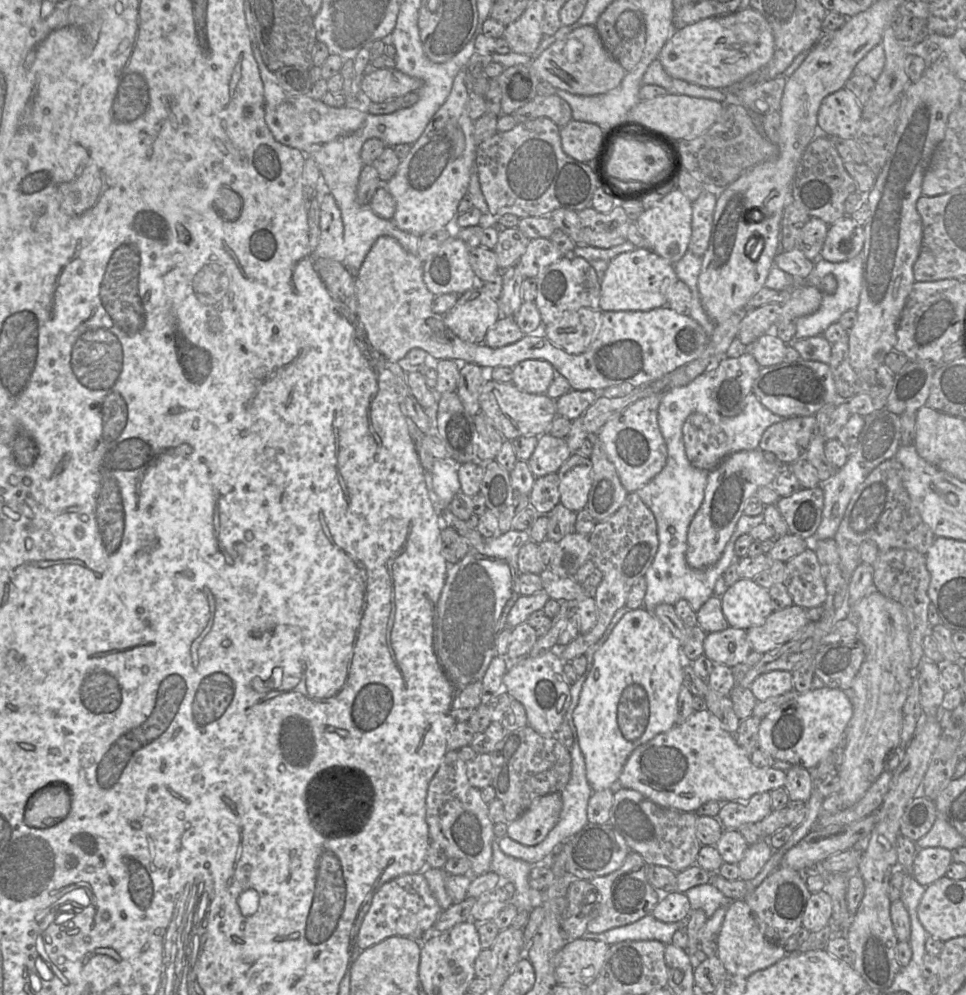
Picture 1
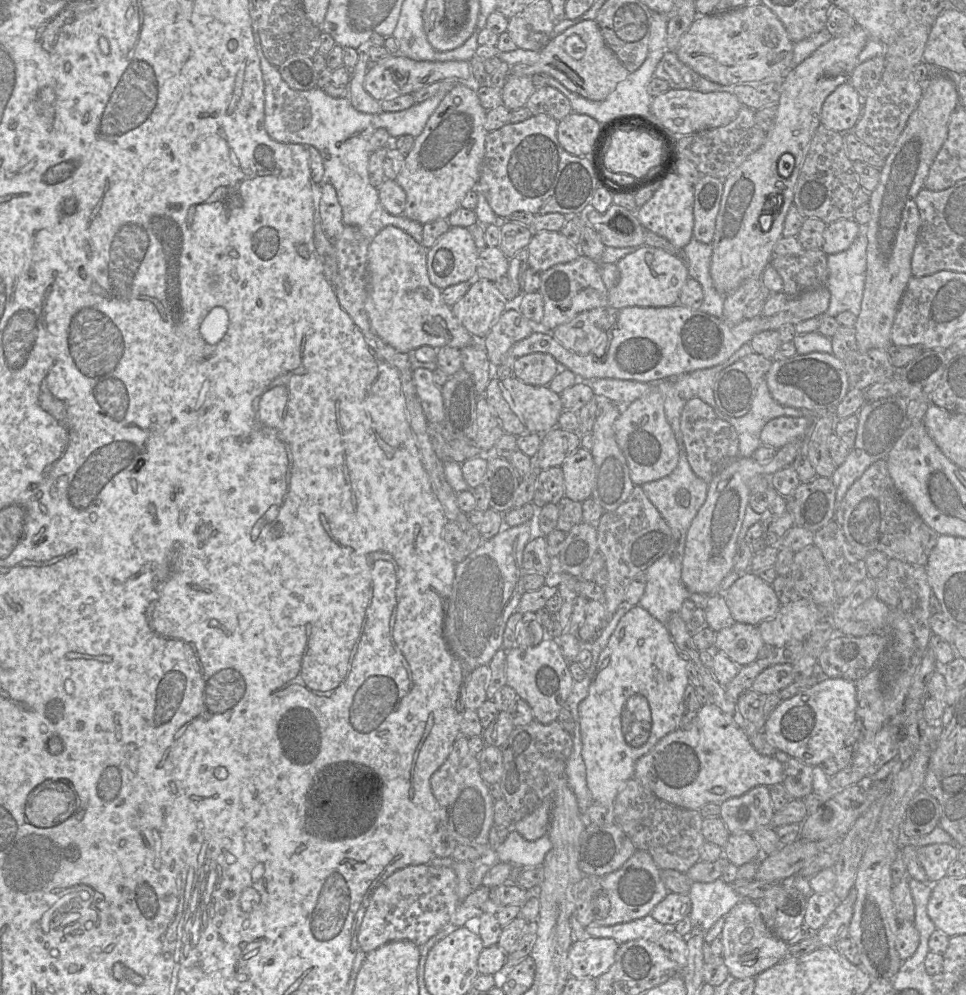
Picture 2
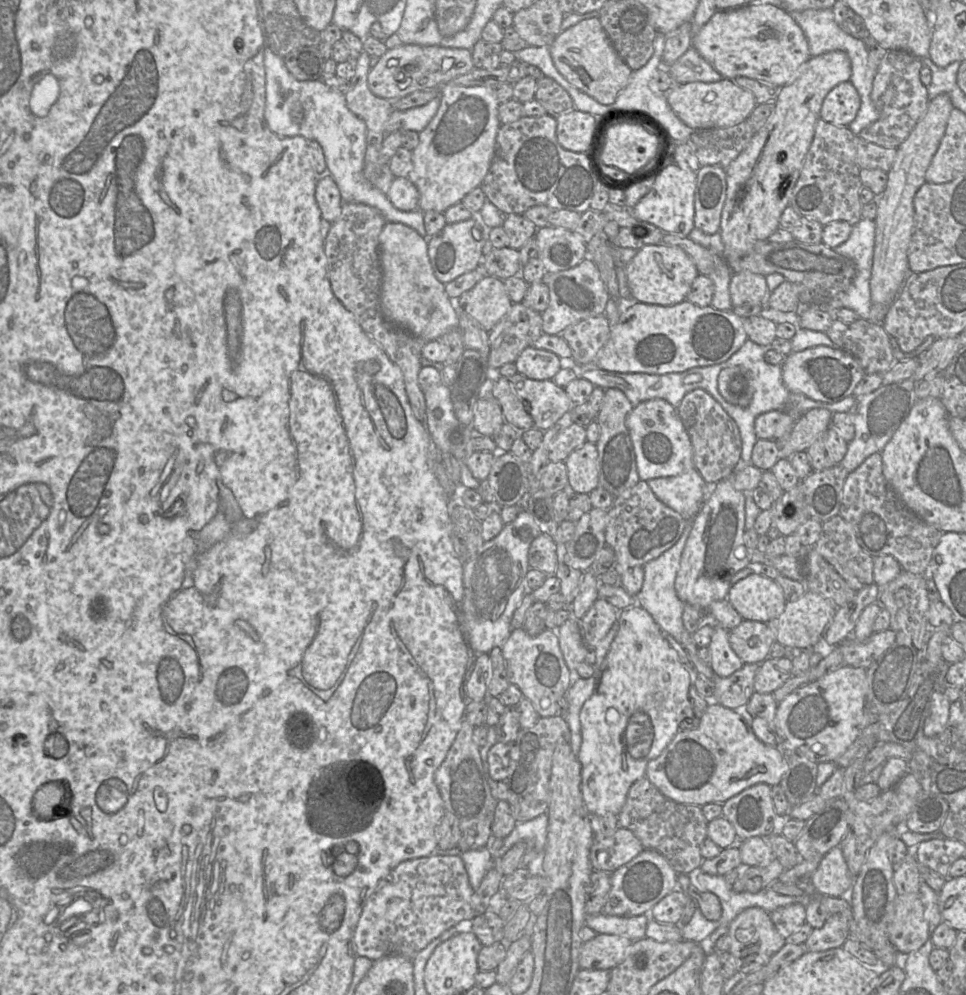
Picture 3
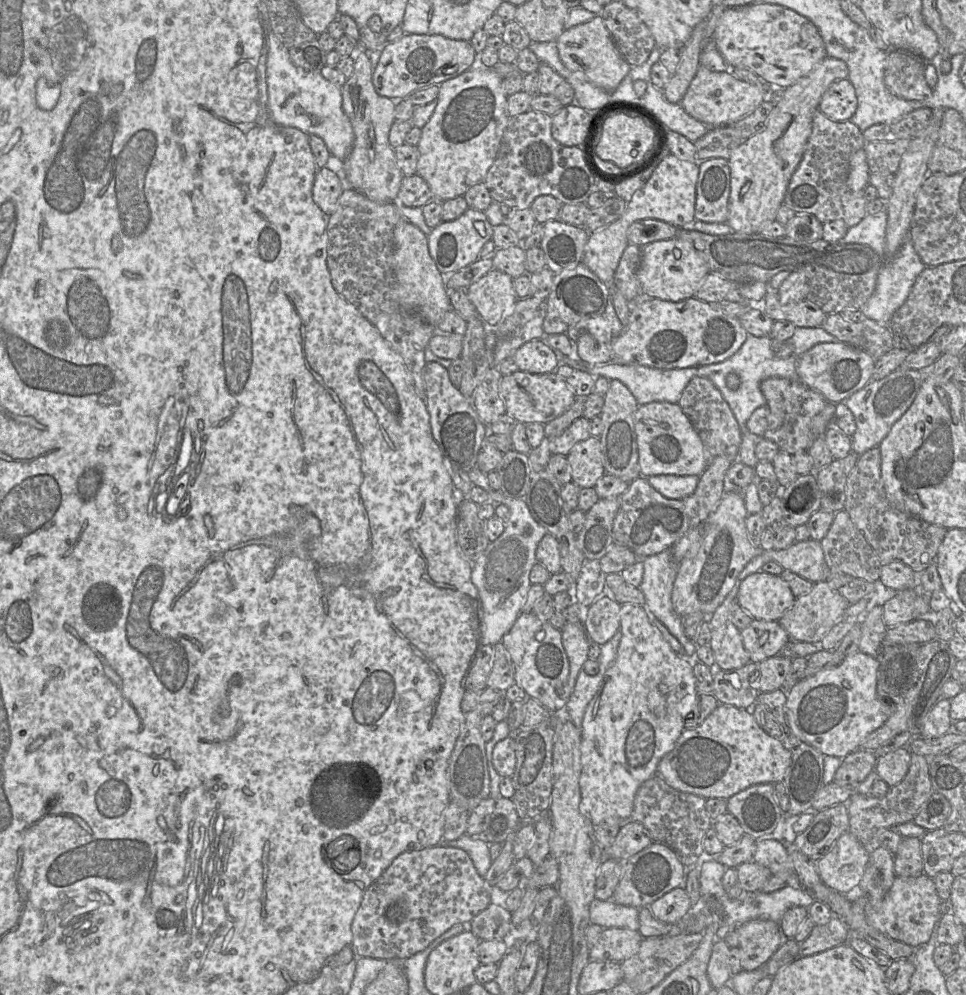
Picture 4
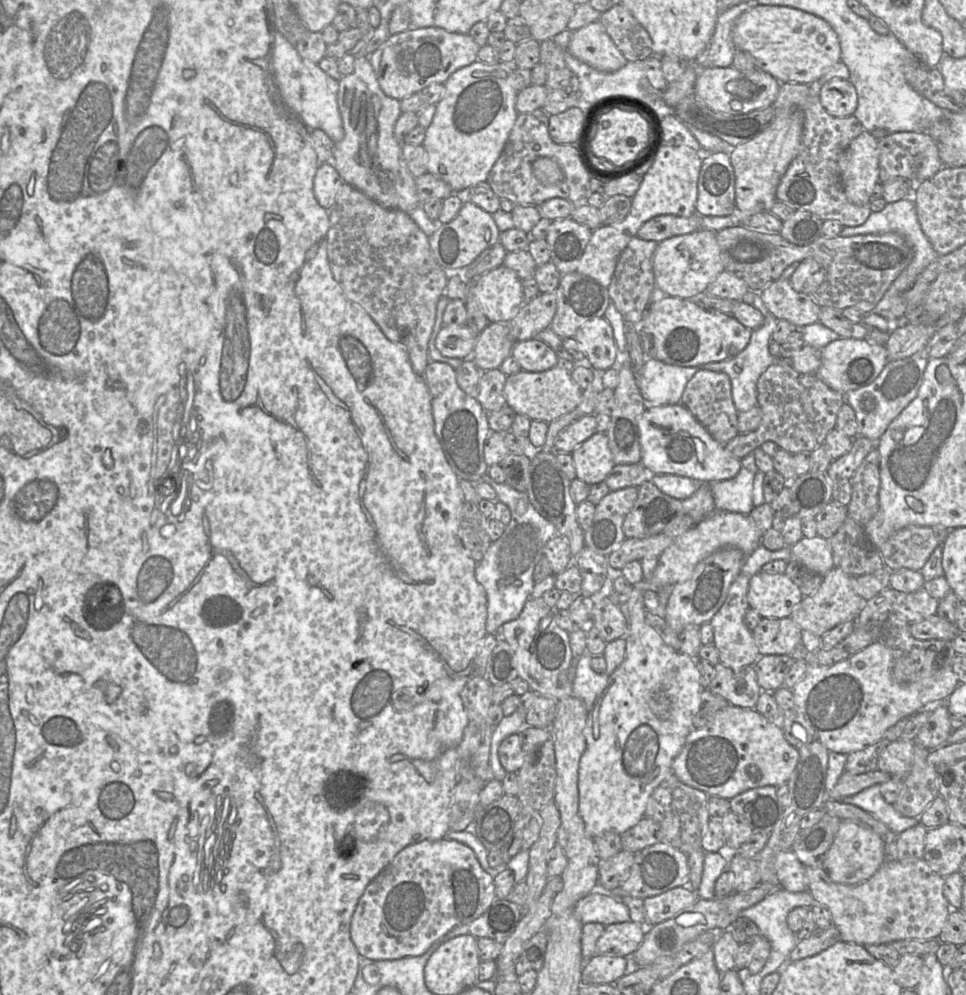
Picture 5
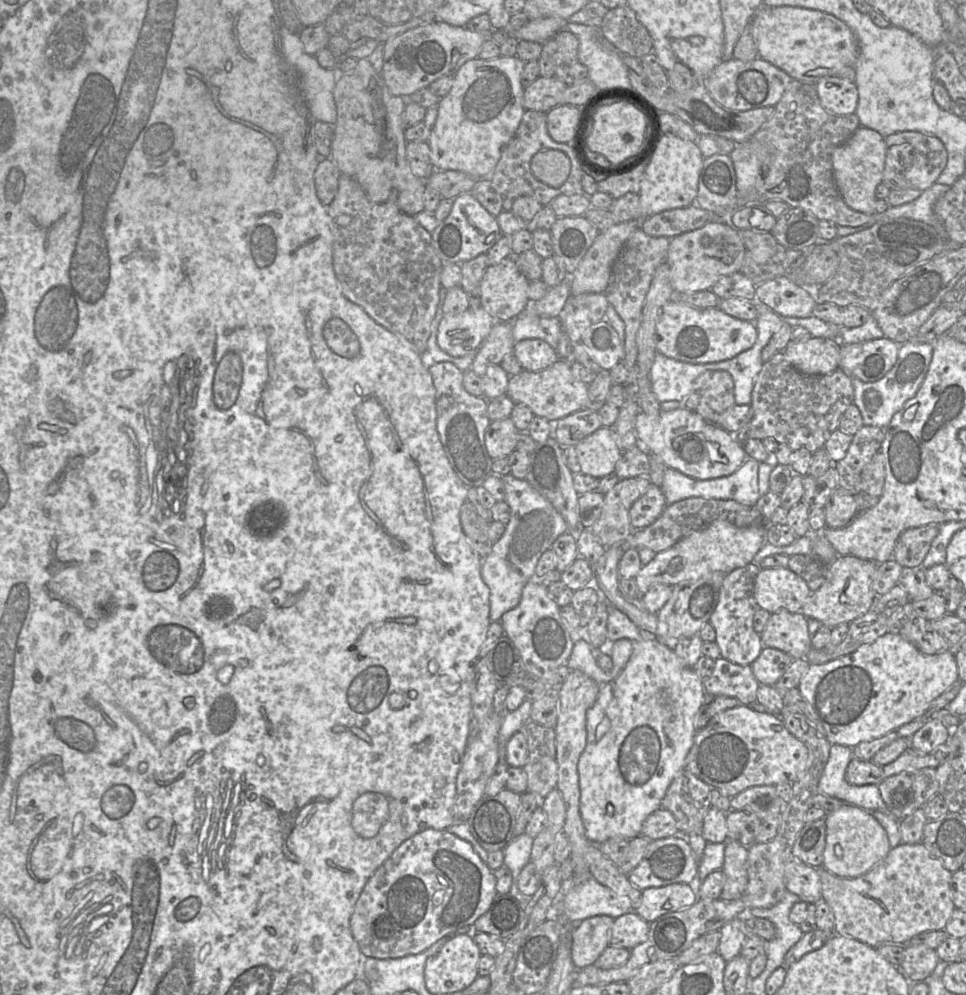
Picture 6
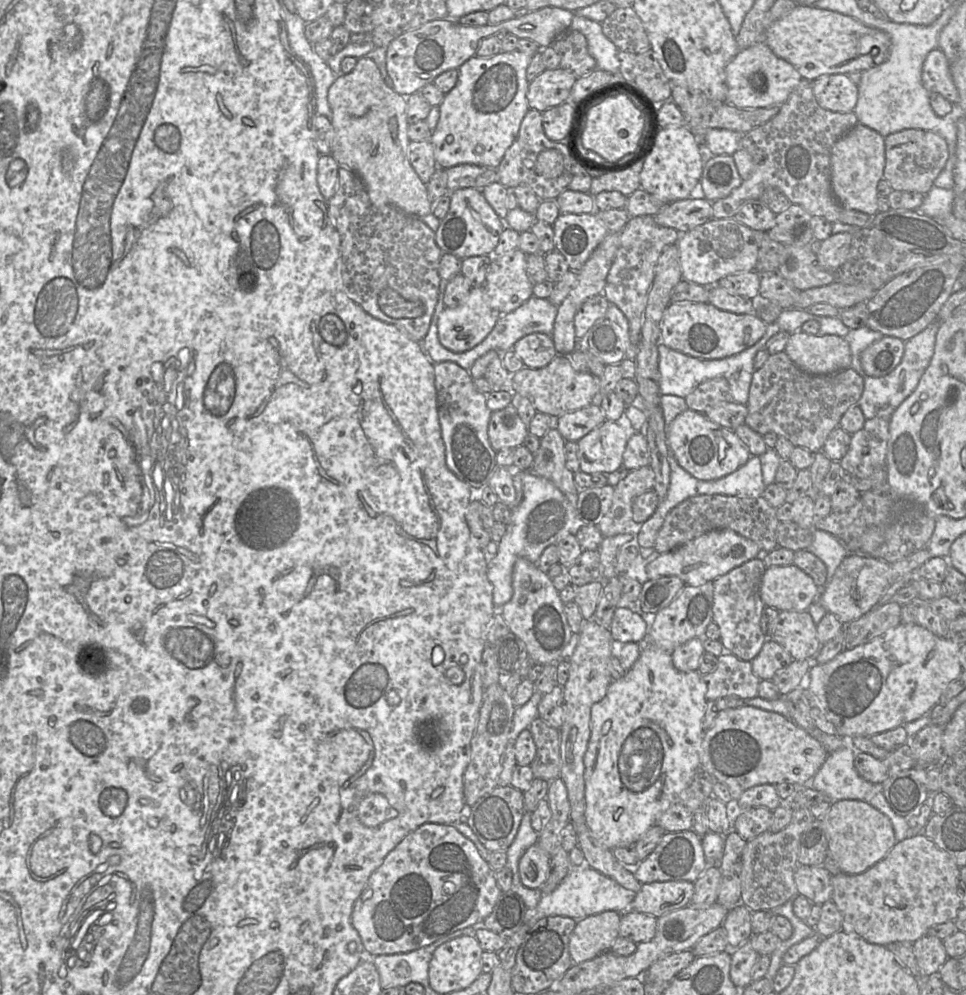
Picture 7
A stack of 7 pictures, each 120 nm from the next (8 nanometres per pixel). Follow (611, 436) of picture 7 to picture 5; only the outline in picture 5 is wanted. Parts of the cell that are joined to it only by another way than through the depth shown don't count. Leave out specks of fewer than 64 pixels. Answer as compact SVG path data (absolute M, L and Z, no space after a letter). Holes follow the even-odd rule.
M596 432L571 453L576 478L589 485L605 481L615 463L606 433Z

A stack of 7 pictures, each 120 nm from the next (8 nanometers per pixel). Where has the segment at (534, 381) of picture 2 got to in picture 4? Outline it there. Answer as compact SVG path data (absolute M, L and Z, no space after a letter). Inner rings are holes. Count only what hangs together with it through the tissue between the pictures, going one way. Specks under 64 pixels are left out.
M543 339L523 344L516 351L513 360L520 371L531 374L555 372L559 366L554 349L548 346Z

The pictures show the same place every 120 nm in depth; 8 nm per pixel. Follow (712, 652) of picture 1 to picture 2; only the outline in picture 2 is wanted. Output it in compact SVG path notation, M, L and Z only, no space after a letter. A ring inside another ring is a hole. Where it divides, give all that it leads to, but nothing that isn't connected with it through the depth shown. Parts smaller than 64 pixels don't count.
M735 622L716 633L714 648L740 666L746 666L758 659L764 645L758 626Z

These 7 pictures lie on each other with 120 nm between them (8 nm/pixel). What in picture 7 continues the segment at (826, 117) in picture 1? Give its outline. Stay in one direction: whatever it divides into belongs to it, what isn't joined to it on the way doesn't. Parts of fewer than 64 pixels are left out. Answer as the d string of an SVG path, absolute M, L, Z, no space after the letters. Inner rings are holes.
M825 74L812 81L813 94L824 109L848 113L858 101L858 86L847 74Z

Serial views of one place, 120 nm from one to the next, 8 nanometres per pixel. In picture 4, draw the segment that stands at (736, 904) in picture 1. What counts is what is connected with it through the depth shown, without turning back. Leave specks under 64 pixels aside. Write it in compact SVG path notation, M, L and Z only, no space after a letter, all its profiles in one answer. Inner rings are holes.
M755 919L736 928L744 971L762 967L778 950L786 938L780 925L772 920Z

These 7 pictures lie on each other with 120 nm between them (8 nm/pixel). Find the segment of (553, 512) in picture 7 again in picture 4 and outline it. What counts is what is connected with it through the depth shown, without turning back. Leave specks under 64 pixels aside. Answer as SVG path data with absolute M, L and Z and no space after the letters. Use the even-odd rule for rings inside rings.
M475 467L468 472L468 476L475 486L489 493L491 500L506 505L511 512L510 519L505 523L505 530L473 562L471 572L471 580L478 590L482 610L480 645L495 645L512 628L522 612L532 585L529 575L537 563L537 546L548 531L532 517L524 499L508 498L499 490L494 490L489 485L487 473Z

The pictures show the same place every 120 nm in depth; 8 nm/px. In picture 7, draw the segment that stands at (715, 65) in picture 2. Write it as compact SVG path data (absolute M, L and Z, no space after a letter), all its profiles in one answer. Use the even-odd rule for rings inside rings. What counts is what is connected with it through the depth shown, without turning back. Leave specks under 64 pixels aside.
M797 5L765 31L763 41L776 56L792 64L802 78L809 81L825 74L868 70L884 63L891 47L886 33L868 27L853 17L814 5Z

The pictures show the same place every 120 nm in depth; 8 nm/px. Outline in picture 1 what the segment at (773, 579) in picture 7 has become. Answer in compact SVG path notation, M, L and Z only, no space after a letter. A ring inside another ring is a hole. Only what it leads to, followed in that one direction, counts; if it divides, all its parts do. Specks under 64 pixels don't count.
M753 579L738 580L721 596L721 602L722 611L729 626L738 629L748 630L755 626L761 626L774 612L769 589L765 589L756 584Z

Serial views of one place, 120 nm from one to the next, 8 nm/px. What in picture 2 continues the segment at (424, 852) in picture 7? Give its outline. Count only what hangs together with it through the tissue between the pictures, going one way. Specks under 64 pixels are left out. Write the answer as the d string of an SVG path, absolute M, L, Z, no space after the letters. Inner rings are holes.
M419 864L405 867L385 879L374 891L357 936L357 950L369 953L391 942L408 940L417 946L449 924L459 905L457 876L445 866Z

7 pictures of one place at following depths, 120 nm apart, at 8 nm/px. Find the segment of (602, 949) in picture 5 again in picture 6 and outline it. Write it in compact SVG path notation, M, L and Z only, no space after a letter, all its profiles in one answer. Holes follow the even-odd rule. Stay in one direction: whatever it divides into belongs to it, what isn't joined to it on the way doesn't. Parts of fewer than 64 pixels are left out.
M634 910L615 918L609 945L631 950L648 939L649 922Z

